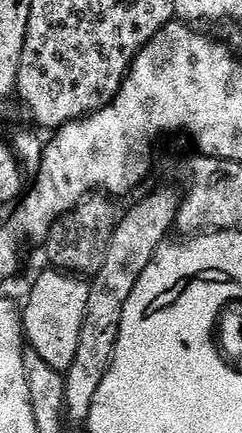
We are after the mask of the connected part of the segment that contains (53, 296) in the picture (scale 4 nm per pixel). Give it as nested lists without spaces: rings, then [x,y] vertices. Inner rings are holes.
[[[47,270],[32,284],[28,301],[22,304],[24,339],[27,347],[42,357],[54,370],[67,372],[74,363],[82,322],[86,318],[86,302],[90,298],[89,281],[59,270]]]

